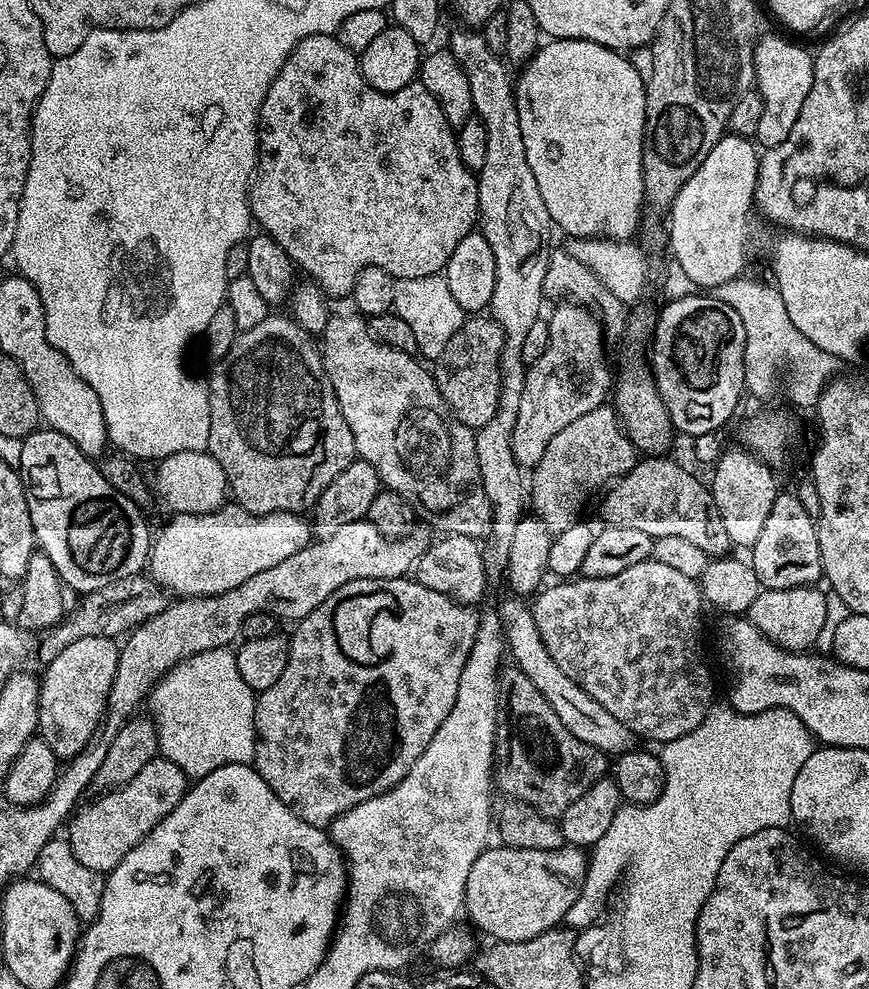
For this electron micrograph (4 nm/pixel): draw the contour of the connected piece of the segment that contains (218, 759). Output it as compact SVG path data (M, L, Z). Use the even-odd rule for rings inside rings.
M231 647L215 648L214 650L199 652L198 654L191 656L188 660L176 664L161 680L157 680L146 701L147 707L152 707L150 716L156 724L157 738L159 740L159 755L163 757L163 759L178 765L184 772L184 775L191 778L193 781L200 780L206 774L218 770L220 766L252 764L256 759L256 697L257 693L253 692L252 688L246 682L246 678L242 678L242 670L236 661L236 653Z

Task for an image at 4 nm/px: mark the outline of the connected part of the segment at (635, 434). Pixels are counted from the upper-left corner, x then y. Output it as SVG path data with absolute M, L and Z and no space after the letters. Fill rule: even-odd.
M636 306L629 311L628 323L624 325L624 334L620 348L620 373L614 376L614 407L620 416L620 424L636 447L637 453L648 456L663 456L669 450L674 437L672 419L658 394L656 379L652 376L652 366L646 355L646 342L651 341L656 330L657 309Z

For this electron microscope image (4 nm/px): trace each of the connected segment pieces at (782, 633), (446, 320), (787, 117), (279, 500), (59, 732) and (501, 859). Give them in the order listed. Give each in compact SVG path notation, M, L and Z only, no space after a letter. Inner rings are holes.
M819 587L787 588L786 590L774 590L764 588L750 602L746 613L746 619L758 626L766 638L770 638L779 648L788 652L808 652L816 644L816 639L829 627L828 624L828 600L819 592Z
M440 274L426 278L397 280L394 286L392 307L396 315L402 318L402 322L406 322L406 326L410 326L410 330L414 334L416 352L425 361L429 360L428 362L435 362L439 358L446 347L446 342L457 334L466 319L462 306L458 306L454 294L450 294L450 286L446 286L444 277Z
M761 35L756 46L754 88L760 93L764 109L754 140L764 150L778 146L786 142L786 138L790 138L790 130L794 122L798 122L802 102L806 102L806 94L810 94L810 86L814 82L816 62L813 53L807 52L802 45L787 40L792 39L787 35L784 36Z
M270 314L258 326L250 326L250 330L240 332L236 341L226 350L221 360L215 361L216 369L212 377L207 377L208 401L210 402L210 434L208 435L208 450L212 457L222 466L222 470L228 479L230 496L239 507L246 509L255 516L265 516L275 512L307 513L312 510L319 500L319 496L338 474L346 470L353 460L357 459L354 446L354 434L350 434L350 426L342 418L342 410L338 406L338 398L334 394L334 386L324 369L322 352L319 347L312 345L313 337L305 332L295 320L287 315L276 316Z
M84 637L66 646L43 669L44 676L39 677L38 736L54 750L57 761L73 760L99 733L108 710L119 657L120 648L113 637Z
M489 846L484 849L482 854L478 854L478 862L474 862L474 866L470 866L470 878L466 878L463 911L466 913L466 916L468 912L469 918L476 923L477 929L475 928L475 931L477 933L485 932L486 935L492 936L488 938L491 938L493 941L505 944L506 942L526 942L530 938L538 938L538 934L549 932L551 928L557 927L565 919L567 911L574 906L575 900L579 898L583 884L587 880L589 861L589 857L581 849L571 846L565 846L558 850L522 850L521 848Z

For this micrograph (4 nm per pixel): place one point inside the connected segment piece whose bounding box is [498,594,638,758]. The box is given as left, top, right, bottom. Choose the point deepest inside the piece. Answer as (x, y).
(589, 721)

